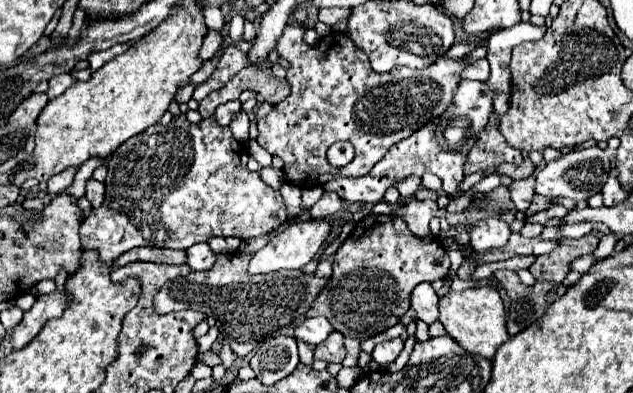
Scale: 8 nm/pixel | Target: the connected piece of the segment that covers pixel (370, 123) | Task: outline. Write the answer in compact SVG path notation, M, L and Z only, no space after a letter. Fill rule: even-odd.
M298 24L286 26L284 34L276 42L278 54L290 62L286 80L292 86L292 92L286 100L274 104L268 116L258 120L258 130L260 130L258 144L266 152L280 156L284 160L286 180L298 188L322 186L328 180L334 180L338 176L344 176L344 178L366 176L366 172L388 152L388 148L392 144L408 138L418 128L422 128L424 124L428 124L434 118L438 118L440 114L444 114L444 110L450 106L452 96L458 88L460 72L466 66L466 62L462 62L460 58L452 60L452 58L442 56L436 60L436 64L432 64L424 70L410 70L406 66L400 66L400 68L394 68L394 72L378 74L370 68L368 56L360 48L356 48L352 44L352 40L348 36L344 36L342 32L324 36L316 48L306 46L302 40L302 34L304 34L302 26L298 26ZM340 140L350 142L354 146L356 154L354 154L354 160L346 168L336 170L328 164L326 152L334 142L340 142Z

